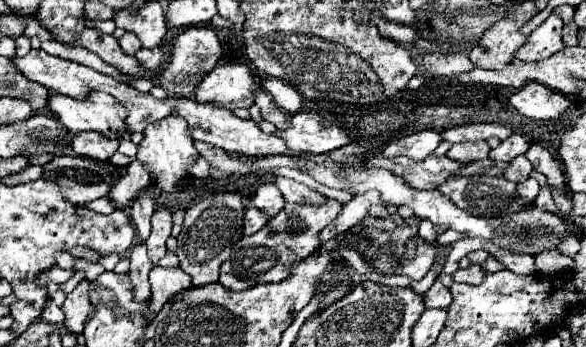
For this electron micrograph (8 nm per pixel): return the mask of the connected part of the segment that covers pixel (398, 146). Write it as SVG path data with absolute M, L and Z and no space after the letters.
M427 129L427 131L419 131L413 133L409 137L401 137L397 141L391 141L385 149L383 149L383 157L399 157L399 155L407 155L413 161L423 161L427 155L431 155L435 151L435 147L441 143L441 137L437 131Z

